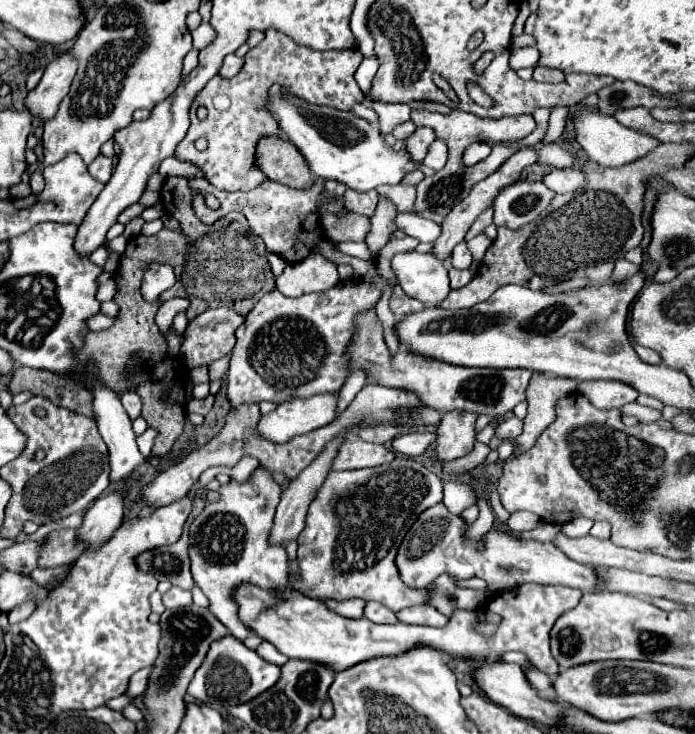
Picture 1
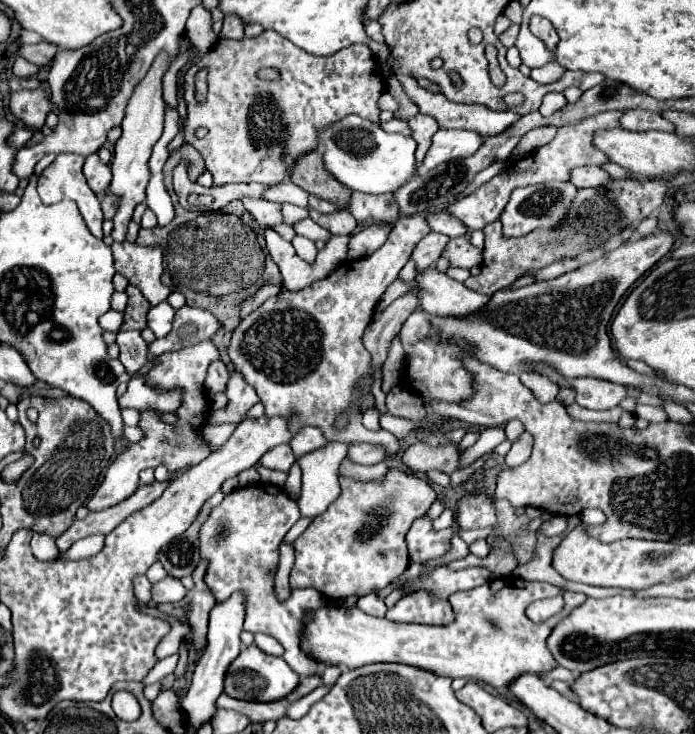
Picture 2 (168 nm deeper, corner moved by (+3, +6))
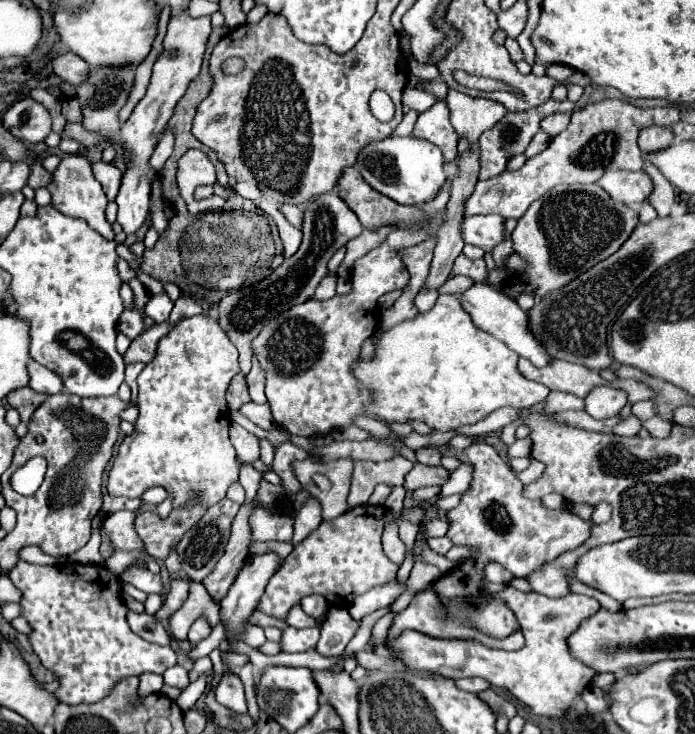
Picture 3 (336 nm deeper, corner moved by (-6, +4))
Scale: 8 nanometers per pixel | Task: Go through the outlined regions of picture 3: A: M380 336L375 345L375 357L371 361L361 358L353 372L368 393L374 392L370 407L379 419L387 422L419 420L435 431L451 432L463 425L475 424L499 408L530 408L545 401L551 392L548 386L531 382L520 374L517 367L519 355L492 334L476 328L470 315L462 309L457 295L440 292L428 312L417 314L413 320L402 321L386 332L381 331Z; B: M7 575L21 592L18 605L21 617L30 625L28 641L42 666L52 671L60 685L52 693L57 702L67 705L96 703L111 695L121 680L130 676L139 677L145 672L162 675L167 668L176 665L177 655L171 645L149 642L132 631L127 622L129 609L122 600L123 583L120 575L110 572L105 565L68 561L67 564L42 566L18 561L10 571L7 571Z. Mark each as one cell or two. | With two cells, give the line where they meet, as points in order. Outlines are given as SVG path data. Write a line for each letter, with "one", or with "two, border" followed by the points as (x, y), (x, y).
A: one
B: one

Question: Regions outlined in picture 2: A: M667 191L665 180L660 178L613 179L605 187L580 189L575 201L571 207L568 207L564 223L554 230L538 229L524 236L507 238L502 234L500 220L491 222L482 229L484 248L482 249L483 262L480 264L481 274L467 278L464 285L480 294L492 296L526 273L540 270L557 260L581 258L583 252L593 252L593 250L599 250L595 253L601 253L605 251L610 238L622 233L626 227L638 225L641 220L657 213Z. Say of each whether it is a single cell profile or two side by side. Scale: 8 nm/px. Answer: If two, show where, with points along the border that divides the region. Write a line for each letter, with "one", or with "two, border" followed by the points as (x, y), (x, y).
A: one

